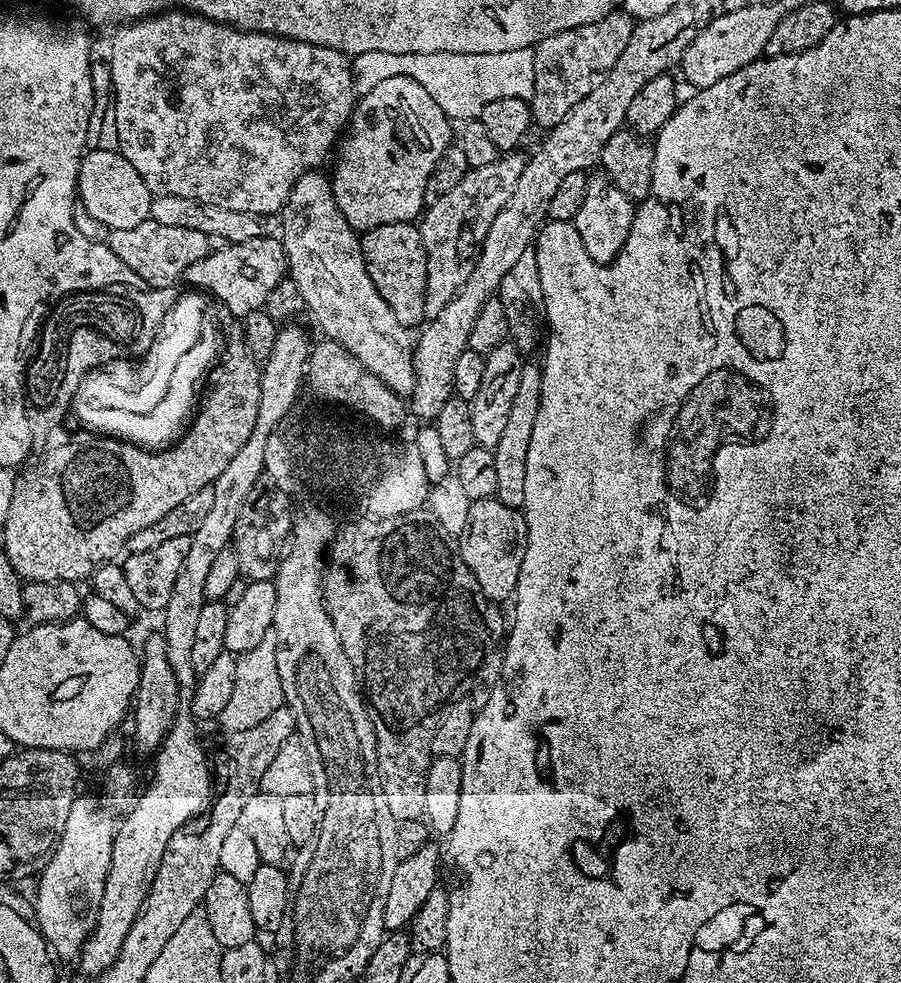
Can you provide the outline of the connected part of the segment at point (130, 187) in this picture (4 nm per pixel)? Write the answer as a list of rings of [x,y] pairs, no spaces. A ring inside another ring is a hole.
[[[101,146],[85,151],[80,160],[80,173],[76,183],[79,207],[90,210],[92,218],[106,222],[109,230],[126,230],[130,226],[138,226],[150,218],[150,206],[153,193],[142,182],[142,174],[126,162],[119,150]]]

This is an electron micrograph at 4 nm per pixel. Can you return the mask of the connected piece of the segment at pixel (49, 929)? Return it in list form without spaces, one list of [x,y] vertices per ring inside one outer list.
[[[84,794],[77,795],[76,801],[70,806],[70,818],[66,818],[66,830],[62,830],[62,842],[58,842],[58,850],[54,850],[54,858],[50,858],[50,862],[44,868],[44,871],[39,873],[38,881],[40,885],[36,888],[36,917],[34,923],[39,929],[40,934],[44,936],[48,947],[57,957],[59,955],[64,960],[75,961],[80,955],[80,951],[84,948],[84,944],[88,941],[88,936],[94,930],[94,926],[98,922],[98,912],[102,906],[102,894],[106,890],[106,874],[110,874],[110,858],[112,857],[112,837],[114,835],[114,820],[108,816],[103,816],[102,813],[96,812],[96,804],[90,797]]]

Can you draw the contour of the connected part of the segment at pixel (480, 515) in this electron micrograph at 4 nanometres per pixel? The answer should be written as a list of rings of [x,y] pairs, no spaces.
[[[495,498],[472,502],[470,514],[466,514],[466,526],[458,537],[458,551],[488,600],[505,602],[515,597],[527,541],[528,527],[521,509],[506,506]]]

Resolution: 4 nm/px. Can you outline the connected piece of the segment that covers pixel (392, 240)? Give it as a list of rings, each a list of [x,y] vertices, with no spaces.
[[[390,222],[377,228],[369,228],[360,236],[360,249],[370,274],[370,282],[382,296],[382,302],[390,306],[394,318],[409,330],[416,330],[426,317],[426,250],[422,246],[420,229],[412,222]]]

